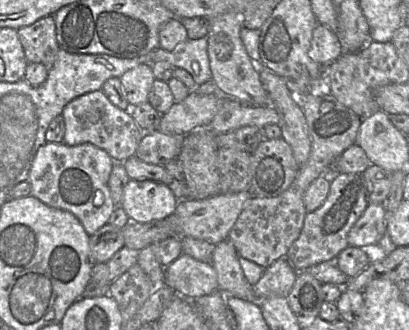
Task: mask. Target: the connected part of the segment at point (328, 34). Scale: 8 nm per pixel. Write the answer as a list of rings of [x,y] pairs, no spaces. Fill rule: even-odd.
[[[317,24],[315,26],[309,49],[310,58],[321,67],[329,65],[343,54],[343,49],[334,31]]]

